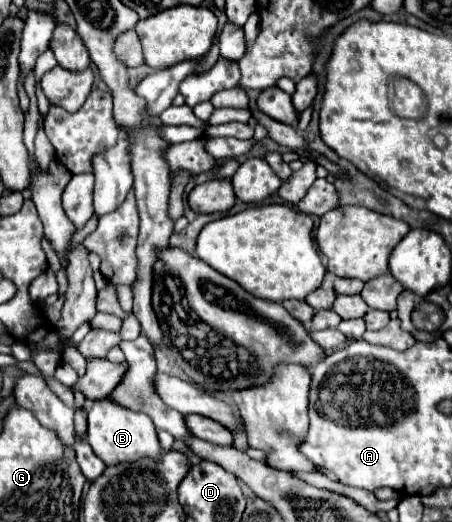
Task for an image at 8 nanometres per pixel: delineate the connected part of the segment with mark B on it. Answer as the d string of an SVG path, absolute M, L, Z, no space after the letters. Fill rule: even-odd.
M106 398L94 402L92 410L88 412L88 444L106 466L138 462L142 458L162 458L162 448L152 420L148 420L148 416L140 412L128 412L126 408L120 408Z

